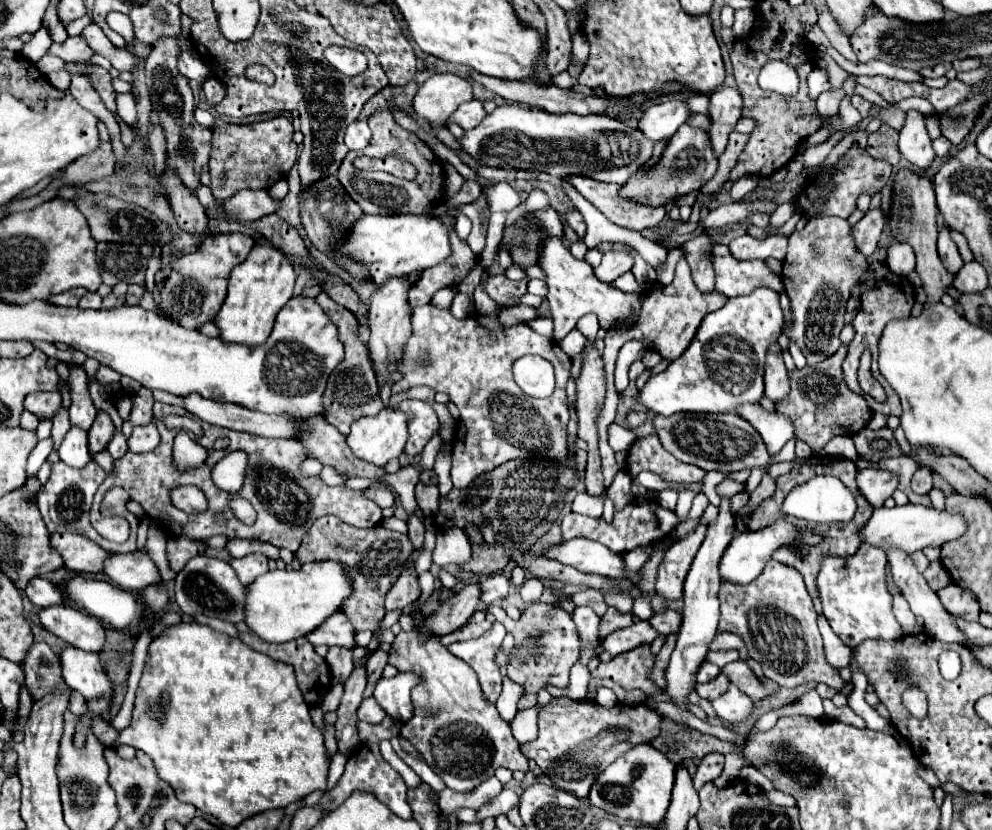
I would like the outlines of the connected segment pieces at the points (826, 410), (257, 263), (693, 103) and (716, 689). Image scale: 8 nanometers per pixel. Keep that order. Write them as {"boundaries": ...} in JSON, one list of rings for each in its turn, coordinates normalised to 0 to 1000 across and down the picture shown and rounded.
{"boundaries":[[[[847,417],[847,422],[839,427],[839,431],[833,431],[823,441],[810,441],[808,446],[800,446],[796,451],[794,480],[790,480],[790,484],[782,484],[782,494],[786,499],[792,499],[800,508],[802,525],[810,530],[819,540],[819,545],[827,545],[845,523],[863,523],[873,513],[879,501],[873,482],[865,475],[859,475],[849,455],[851,431],[853,419]]],[[[258,292],[250,311],[232,328],[230,357],[216,386],[224,400],[222,407],[226,412],[240,412],[250,417],[266,414],[274,400],[278,378],[294,359],[296,337],[298,337],[298,328],[294,313],[284,301],[272,294]]],[[[701,114],[693,118],[694,128],[699,136],[714,139],[715,123],[715,116]]],[[[724,812],[718,822],[712,822],[712,824],[702,824],[702,834],[704,834],[704,839],[708,839],[708,841],[714,841],[714,843],[718,843],[718,841],[724,841],[726,836],[730,836],[730,831],[734,829],[734,814],[732,812]]]]}

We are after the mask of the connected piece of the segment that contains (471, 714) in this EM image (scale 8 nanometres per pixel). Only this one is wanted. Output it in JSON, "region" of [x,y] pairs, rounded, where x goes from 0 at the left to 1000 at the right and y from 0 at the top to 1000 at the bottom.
{"region":[[[417,728],[417,733],[417,759],[399,766],[391,795],[391,800],[403,810],[415,807],[427,819],[415,831],[417,863],[403,877],[403,887],[409,889],[438,933],[460,954],[476,954],[498,935],[500,925],[532,930],[532,913],[524,906],[524,896],[518,892],[514,875],[504,865],[500,851],[490,846],[480,810],[468,795],[456,790],[452,781],[444,776],[444,769],[427,769],[421,759],[427,742],[421,728]]]}

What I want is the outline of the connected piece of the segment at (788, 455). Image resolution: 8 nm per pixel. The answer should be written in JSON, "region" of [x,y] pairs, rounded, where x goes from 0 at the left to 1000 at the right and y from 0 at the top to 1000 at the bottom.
{"region":[[[796,530],[782,549],[776,552],[774,559],[782,559],[782,557],[790,557],[790,554],[800,554],[800,549],[802,549],[802,547],[800,547],[800,533],[802,533],[802,530]]]}

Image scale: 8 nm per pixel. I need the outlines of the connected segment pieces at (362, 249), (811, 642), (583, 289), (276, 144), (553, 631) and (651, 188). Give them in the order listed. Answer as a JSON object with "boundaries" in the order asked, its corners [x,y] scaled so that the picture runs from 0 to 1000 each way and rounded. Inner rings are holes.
{"boundaries":[[[[367,258],[353,277],[349,292],[343,296],[345,306],[357,308],[369,318],[373,335],[379,342],[389,340],[395,333],[411,333],[417,325],[427,325],[444,318],[454,306],[454,280],[458,272],[446,267],[435,258],[397,258],[397,260],[373,260]]],[[[778,675],[768,692],[752,706],[728,701],[724,723],[728,735],[724,759],[746,766],[752,773],[756,790],[768,800],[774,819],[780,819],[790,829],[831,822],[845,834],[849,831],[851,822],[845,807],[833,795],[829,766],[823,752],[823,735],[804,687]]],[[[552,284],[546,294],[546,304],[544,304],[544,318],[542,318],[550,333],[552,333],[552,366],[554,366],[554,376],[556,376],[556,388],[558,388],[558,410],[565,412],[575,398],[579,398],[581,388],[591,381],[591,378],[601,378],[603,381],[603,390],[607,398],[635,398],[641,393],[643,388],[643,376],[645,369],[649,364],[649,354],[653,354],[653,349],[643,347],[639,352],[627,352],[617,342],[609,342],[599,333],[599,325],[593,316],[581,313],[575,301],[569,296],[569,292],[565,287]]],[[[286,140],[266,145],[266,147],[256,147],[256,149],[244,149],[244,152],[226,147],[224,142],[218,142],[216,152],[214,152],[214,181],[212,181],[212,214],[214,214],[212,229],[214,229],[216,239],[226,243],[226,241],[234,239],[238,231],[246,229],[246,227],[272,227],[280,217],[288,214],[292,202],[296,200],[296,195],[300,190],[300,176],[296,173],[294,161],[296,161],[294,147]],[[224,210],[228,210],[228,222],[226,224],[220,219],[220,214]]],[[[544,725],[534,728],[522,749],[514,747],[512,740],[502,728],[492,730],[492,737],[496,737],[498,745],[502,749],[506,749],[510,754],[510,759],[518,766],[516,793],[512,800],[512,817],[526,824],[530,829],[530,834],[542,834],[544,829],[550,829],[550,824],[556,824],[560,829],[569,829],[573,824],[575,805],[585,793],[585,766],[583,766],[581,752],[577,749],[575,740],[571,740],[567,733],[556,733],[556,730],[544,728]],[[532,759],[546,759],[540,790],[532,790],[532,786],[524,783],[526,773],[532,769]]],[[[690,149],[673,169],[673,176],[667,183],[665,195],[661,195],[657,202],[653,202],[651,198],[645,200],[645,205],[641,210],[637,210],[637,214],[633,214],[633,219],[627,222],[625,236],[651,246],[651,248],[653,246],[671,248],[671,246],[681,243],[685,236],[704,231],[722,210],[722,202],[724,202],[724,193],[716,178],[714,161],[706,154],[698,154],[698,152]]]]}

